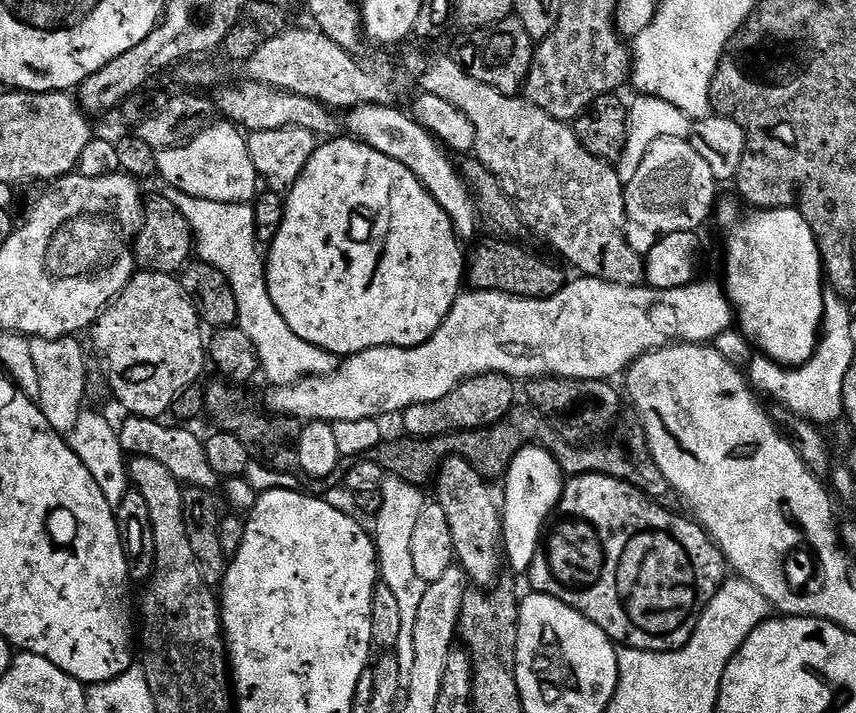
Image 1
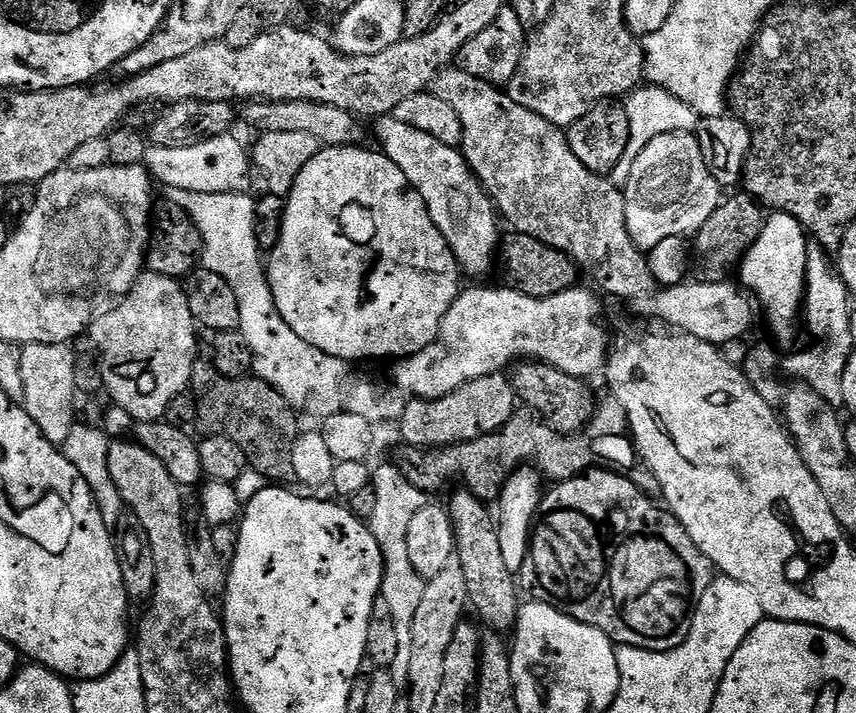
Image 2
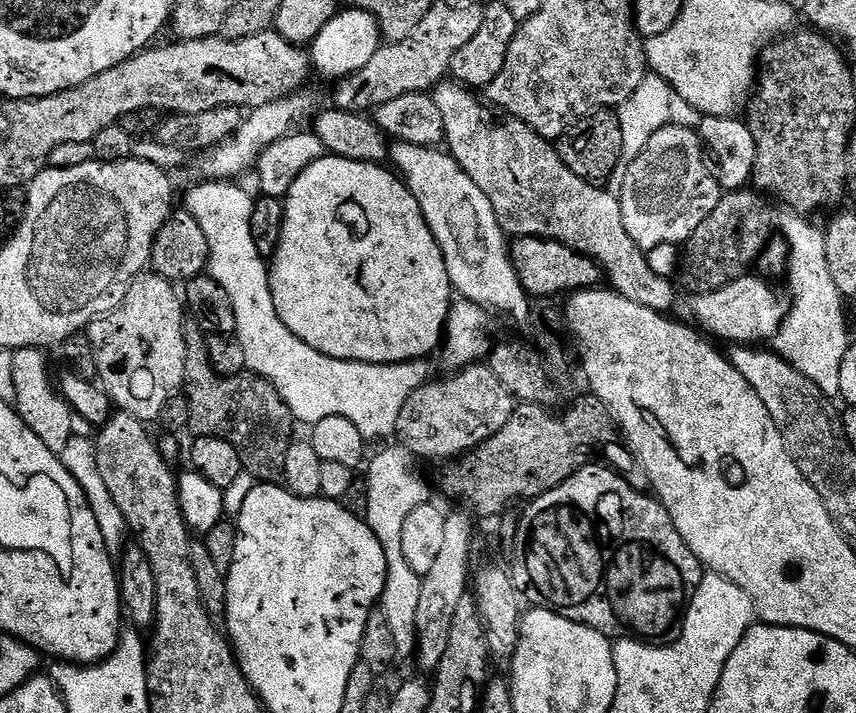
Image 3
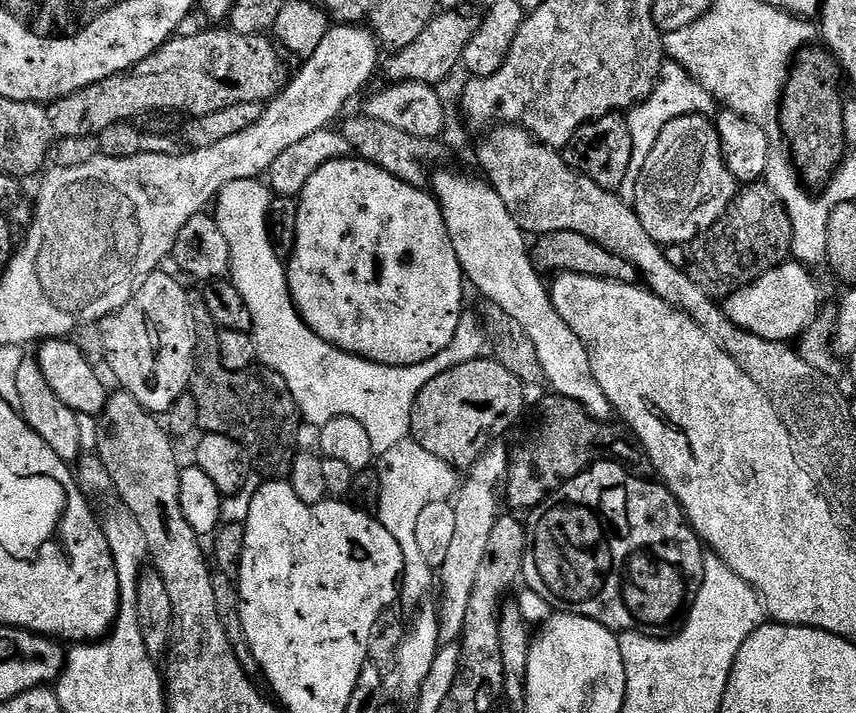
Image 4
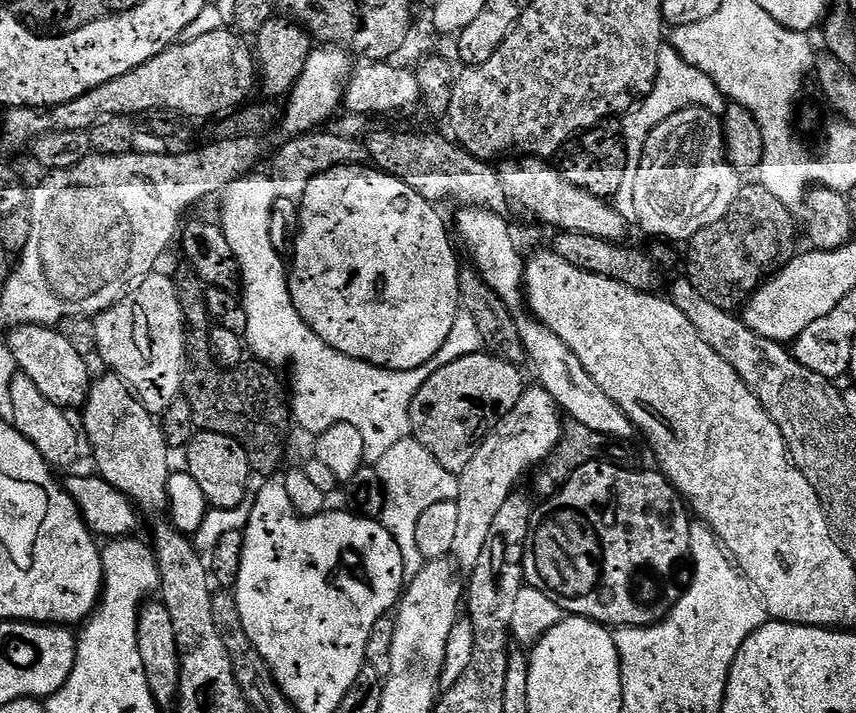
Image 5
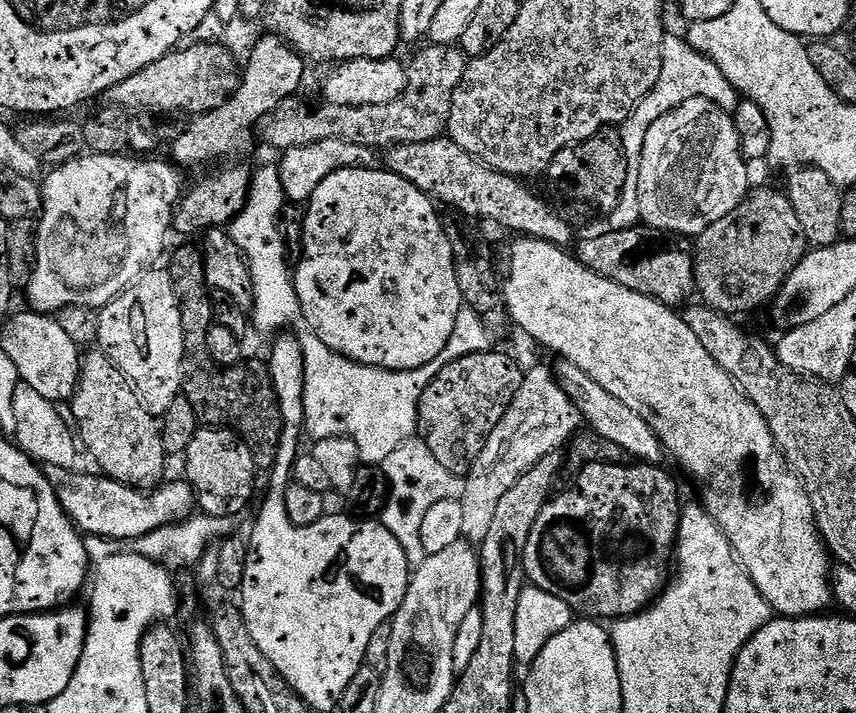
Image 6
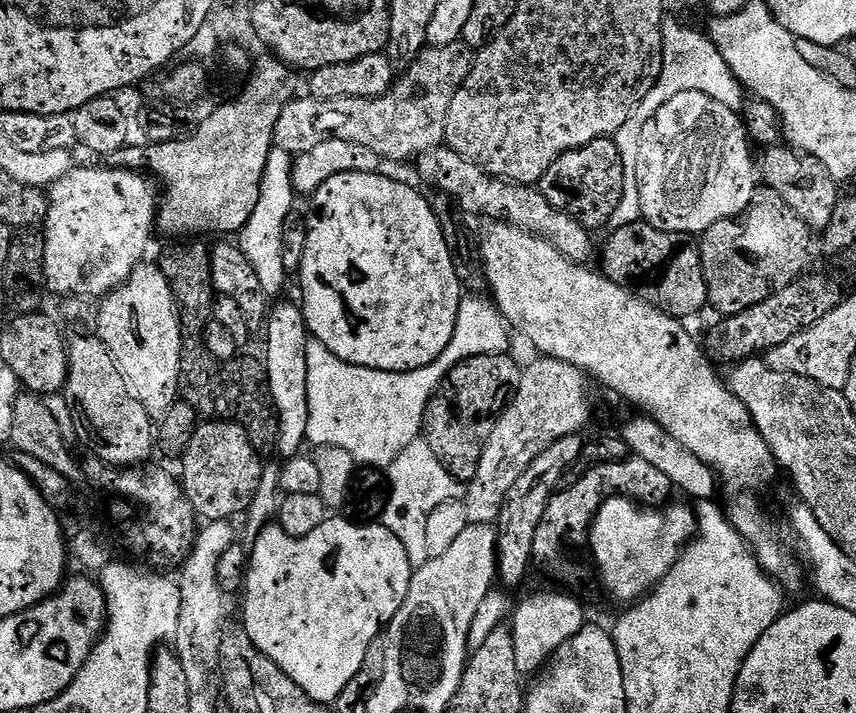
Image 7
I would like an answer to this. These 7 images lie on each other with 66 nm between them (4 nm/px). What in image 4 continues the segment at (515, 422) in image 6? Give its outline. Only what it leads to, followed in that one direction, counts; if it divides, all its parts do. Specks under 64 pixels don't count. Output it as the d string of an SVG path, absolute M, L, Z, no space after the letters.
M496 442L488 447L479 460L467 469L468 481L459 485L454 496L455 529L452 545L446 553L446 562L438 569L438 592L444 597L438 603L440 614L440 639L444 644L454 644L464 633L466 606L470 606L470 590L474 590L474 578L478 578L478 565L486 554L490 530L502 512L501 488L508 479L509 449Z

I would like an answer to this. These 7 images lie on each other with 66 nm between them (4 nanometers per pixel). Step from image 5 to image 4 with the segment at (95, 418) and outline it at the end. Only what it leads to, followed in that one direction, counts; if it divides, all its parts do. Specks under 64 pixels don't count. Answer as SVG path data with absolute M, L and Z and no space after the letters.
M123 390L113 391L109 395L108 404L99 415L98 423L100 429L96 432L95 455L100 457L102 466L106 466L106 474L110 474L112 492L128 507L130 514L138 518L138 526L142 526L142 534L146 534L151 567L158 574L162 574L162 582L166 582L166 594L170 594L170 598L206 598L206 586L212 585L213 569L210 567L206 548L204 552L200 545L203 544L201 537L197 536L190 522L186 522L186 514L182 514L182 468L181 465L176 465L176 452L172 449L173 437L153 413L146 411L129 392Z

